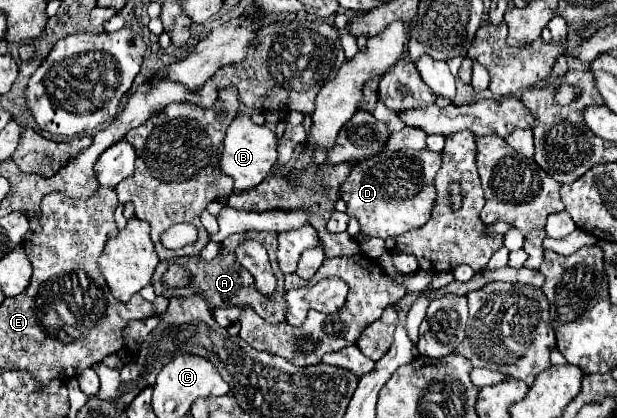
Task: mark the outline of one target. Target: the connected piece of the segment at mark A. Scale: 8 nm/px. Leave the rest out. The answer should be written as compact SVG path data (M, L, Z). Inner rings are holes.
M247 232L247 234L233 234L229 238L223 240L223 248L221 248L221 256L217 256L213 262L203 262L199 256L185 256L185 258L179 258L179 260L173 260L173 264L179 264L187 274L189 274L189 286L185 292L177 290L173 292L173 288L165 290L161 278L165 274L165 270L169 268L171 262L159 262L159 266L155 268L155 274L153 278L157 280L155 282L155 292L157 296L163 294L167 298L171 296L189 296L189 294L195 294L195 292L201 292L205 296L205 300L209 302L211 308L227 308L227 306L251 306L259 316L263 316L267 322L281 322L285 320L285 292L283 292L283 272L279 270L279 264L277 264L277 232ZM245 238L253 238L253 240L259 240L267 252L269 252L269 258L271 258L271 264L273 264L273 270L275 270L275 276L277 276L277 290L273 292L273 298L265 298L261 296L261 292L253 286L253 276L249 274L249 270L245 270L243 266L239 266L235 262L235 248L245 240Z

